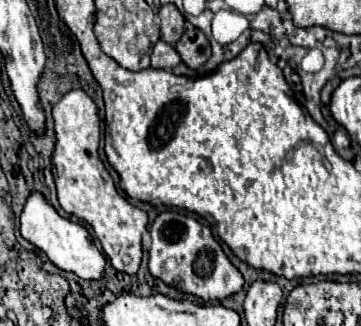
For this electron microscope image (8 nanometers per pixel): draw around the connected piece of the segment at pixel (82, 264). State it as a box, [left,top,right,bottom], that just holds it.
[21,190,105,280]

